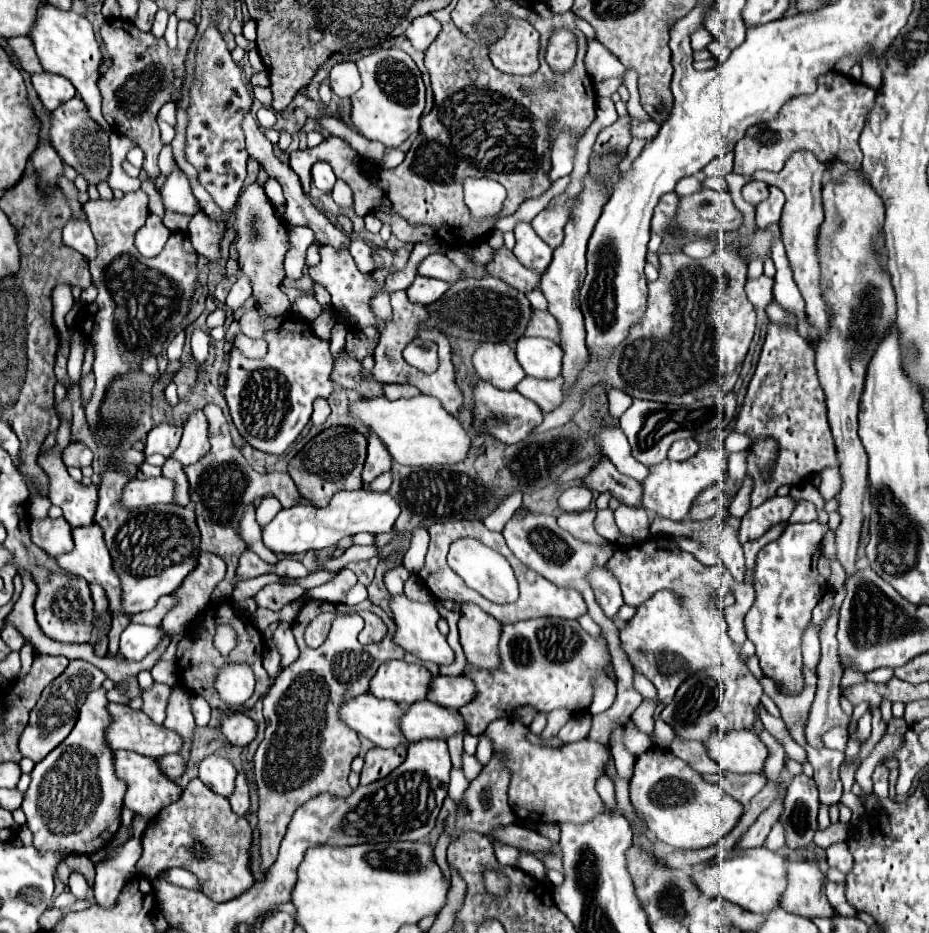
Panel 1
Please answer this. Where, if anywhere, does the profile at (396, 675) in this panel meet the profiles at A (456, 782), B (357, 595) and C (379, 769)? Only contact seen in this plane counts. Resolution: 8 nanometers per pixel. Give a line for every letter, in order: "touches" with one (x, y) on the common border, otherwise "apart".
A: apart
B: apart
C: apart

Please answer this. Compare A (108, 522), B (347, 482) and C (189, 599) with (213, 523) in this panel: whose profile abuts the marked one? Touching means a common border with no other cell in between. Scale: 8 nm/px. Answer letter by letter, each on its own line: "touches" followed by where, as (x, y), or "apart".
A: touches (197, 526)
B: touches (294, 483)
C: touches (220, 557)

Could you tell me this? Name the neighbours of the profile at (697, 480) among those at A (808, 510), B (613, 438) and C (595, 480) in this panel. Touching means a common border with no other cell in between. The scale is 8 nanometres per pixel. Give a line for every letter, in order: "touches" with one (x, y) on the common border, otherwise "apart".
A: apart
B: touches (649, 474)
C: touches (642, 494)

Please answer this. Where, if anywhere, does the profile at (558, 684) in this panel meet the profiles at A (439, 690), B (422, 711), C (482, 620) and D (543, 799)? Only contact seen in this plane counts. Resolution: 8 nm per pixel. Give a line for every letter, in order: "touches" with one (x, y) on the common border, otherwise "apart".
A: touches (475, 689)
B: touches (464, 719)
C: touches (499, 654)
D: touches (497, 719)

